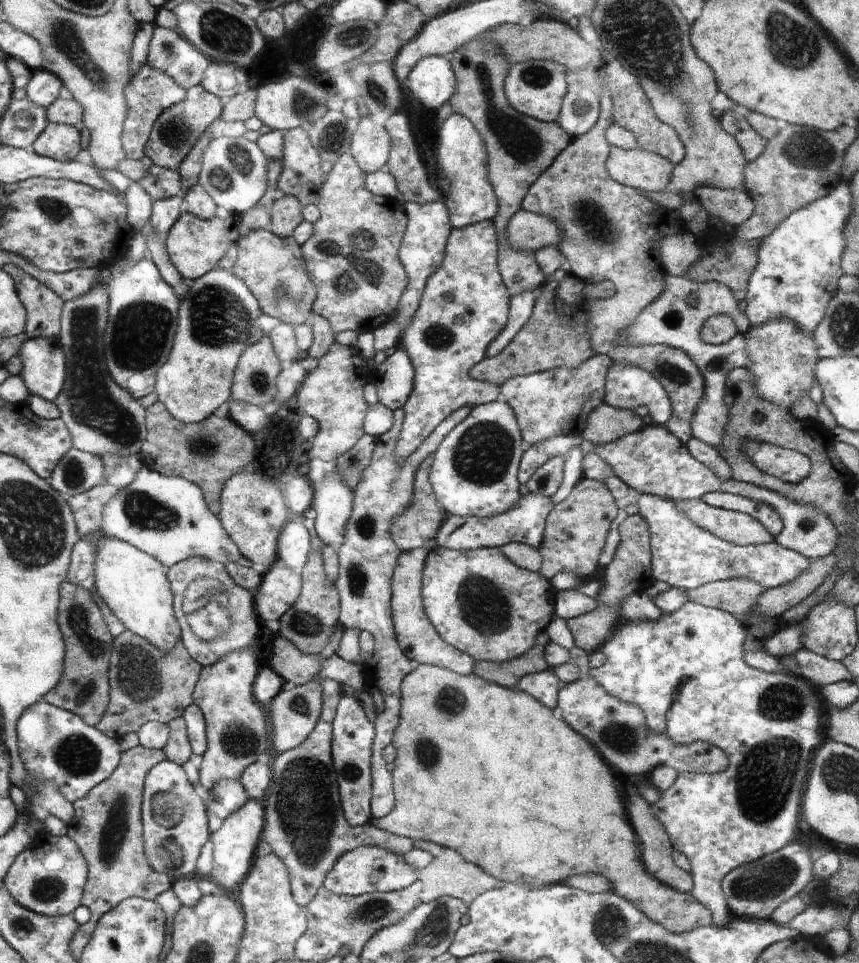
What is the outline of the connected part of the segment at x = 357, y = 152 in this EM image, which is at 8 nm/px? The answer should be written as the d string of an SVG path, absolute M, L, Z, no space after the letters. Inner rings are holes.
M367 114L354 122L349 152L364 174L385 169L391 138L385 126L376 124Z

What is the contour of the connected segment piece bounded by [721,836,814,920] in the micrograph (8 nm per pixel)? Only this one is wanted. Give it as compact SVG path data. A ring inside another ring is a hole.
M796 837L776 853L768 854L731 870L722 880L723 896L728 910L736 918L770 919L770 915L785 900L801 895L810 880L813 879L812 865L814 858L810 856L808 846Z

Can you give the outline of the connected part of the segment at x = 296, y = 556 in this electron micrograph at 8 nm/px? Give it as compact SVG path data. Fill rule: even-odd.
M291 518L283 526L278 539L279 561L300 575L311 546L308 529L299 518Z

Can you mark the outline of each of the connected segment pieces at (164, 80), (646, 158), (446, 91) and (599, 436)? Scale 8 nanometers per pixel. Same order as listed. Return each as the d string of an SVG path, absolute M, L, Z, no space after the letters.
M144 62L138 72L133 73L129 80L127 90L128 100L128 116L123 124L123 146L127 158L140 160L144 154L144 148L147 148L147 142L152 132L152 127L156 119L166 108L170 108L173 104L178 104L184 100L186 92L184 88L176 86L176 82L160 72L158 68L152 68L148 62Z
M611 147L606 170L612 180L643 192L670 191L673 164L644 149Z
M449 57L422 58L408 74L408 90L428 108L440 108L456 92L456 76Z
M602 403L590 412L581 435L583 440L594 446L604 446L627 434L638 432L643 428L642 424L642 417L634 410L620 410Z

